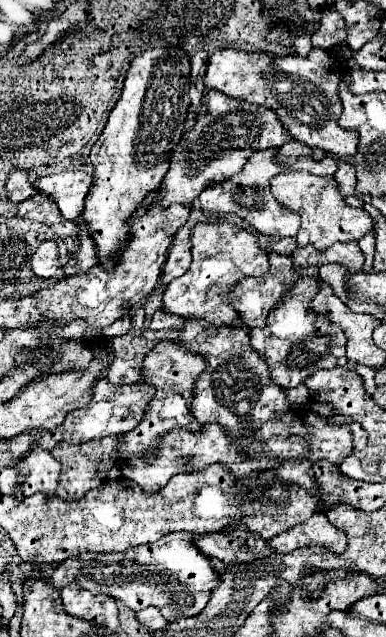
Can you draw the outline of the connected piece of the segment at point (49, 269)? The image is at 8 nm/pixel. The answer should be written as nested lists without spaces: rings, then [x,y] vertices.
[[[41,242],[37,252],[33,254],[31,268],[41,278],[53,278],[57,274],[57,270],[61,268],[57,244],[55,242]]]

